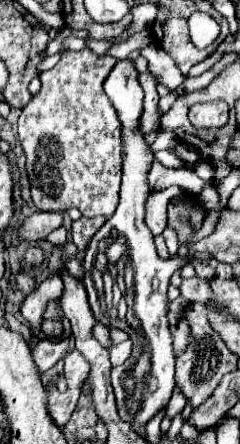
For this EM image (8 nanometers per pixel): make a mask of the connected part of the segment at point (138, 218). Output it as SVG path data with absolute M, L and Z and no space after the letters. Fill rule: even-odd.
M122 59L116 63L116 67L110 71L110 77L106 79L104 91L110 99L110 103L114 105L118 119L122 123L122 183L120 183L120 203L116 213L98 229L98 233L90 239L90 245L86 249L86 257L84 257L84 287L88 293L88 301L92 307L92 313L98 321L102 321L108 327L118 327L122 331L126 331L134 343L132 355L126 363L122 363L120 367L112 369L112 387L114 387L114 395L116 395L116 405L118 405L118 415L122 419L126 419L132 427L144 427L156 413L160 413L170 397L172 391L176 387L174 383L174 349L172 349L172 333L170 333L170 323L168 323L168 281L170 275L184 265L182 259L160 259L154 247L154 237L150 233L150 229L144 223L144 213L146 213L146 199L150 195L150 187L148 187L148 171L152 167L154 161L154 151L150 149L150 145L144 139L144 133L140 133L140 117L142 117L142 99L144 99L144 91L138 83L138 71L134 67L132 59ZM112 241L126 241L126 251L124 255L120 255L118 261L110 261L104 257L104 247L100 243L112 243ZM106 275L112 279L110 283L110 293L106 293Z

